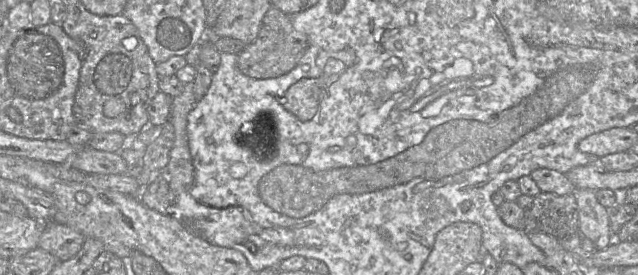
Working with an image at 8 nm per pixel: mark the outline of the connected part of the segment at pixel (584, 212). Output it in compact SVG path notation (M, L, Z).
M576 189L575 199L578 206L579 216L579 233L583 239L588 239L597 250L603 250L613 242L613 234L611 231L608 209L602 206L596 196L596 190Z

